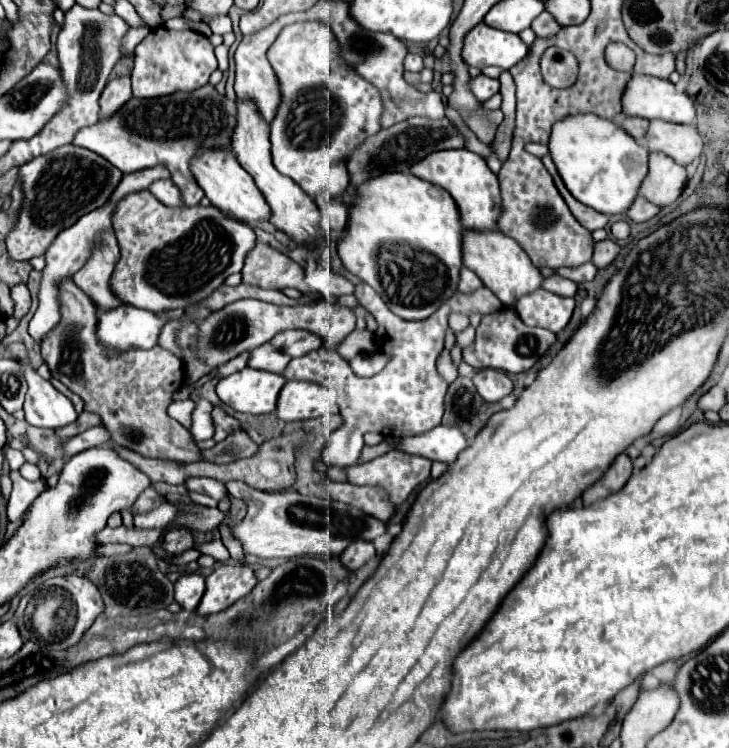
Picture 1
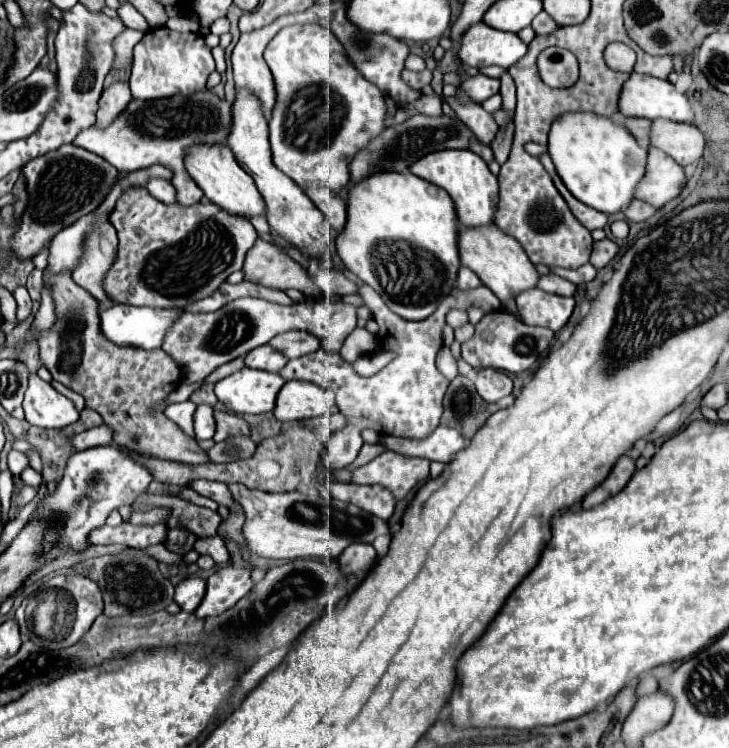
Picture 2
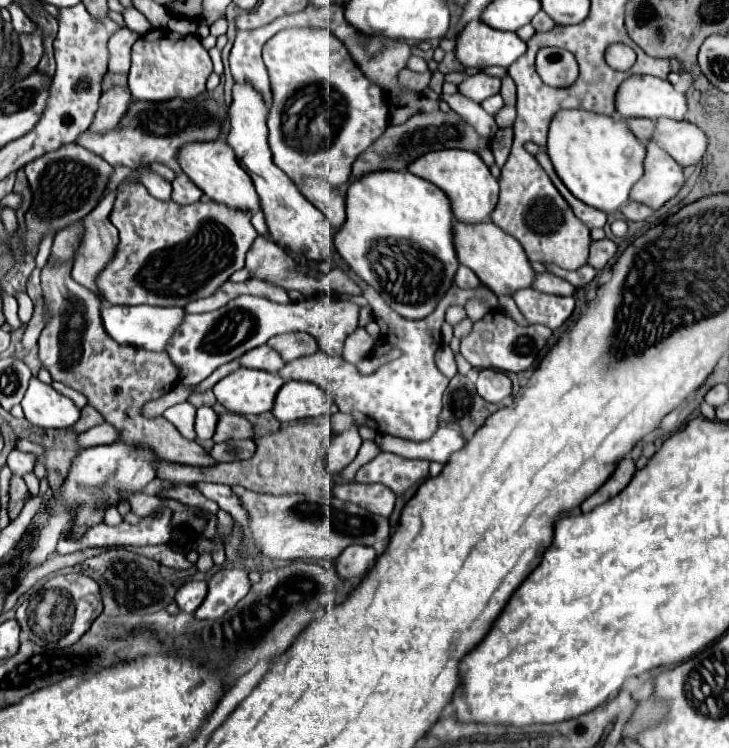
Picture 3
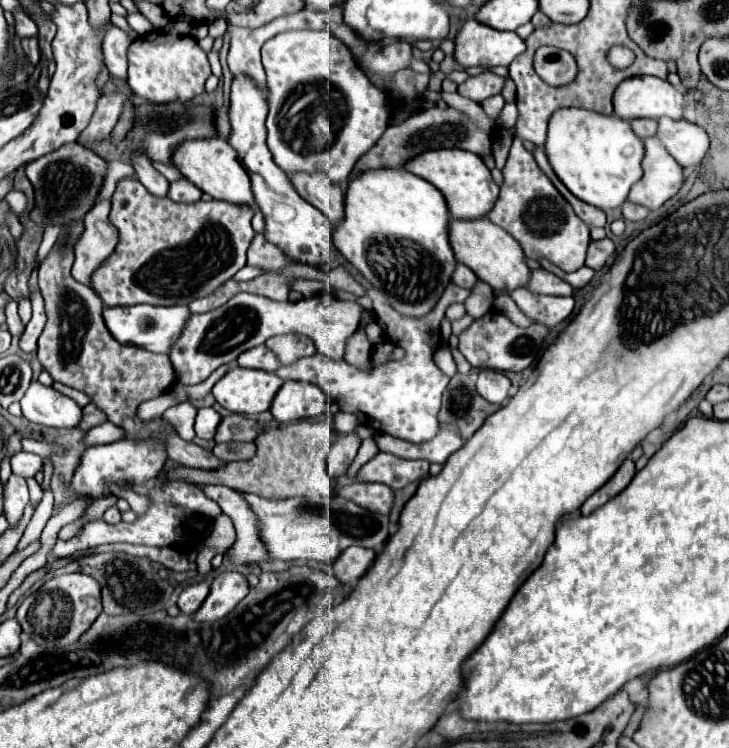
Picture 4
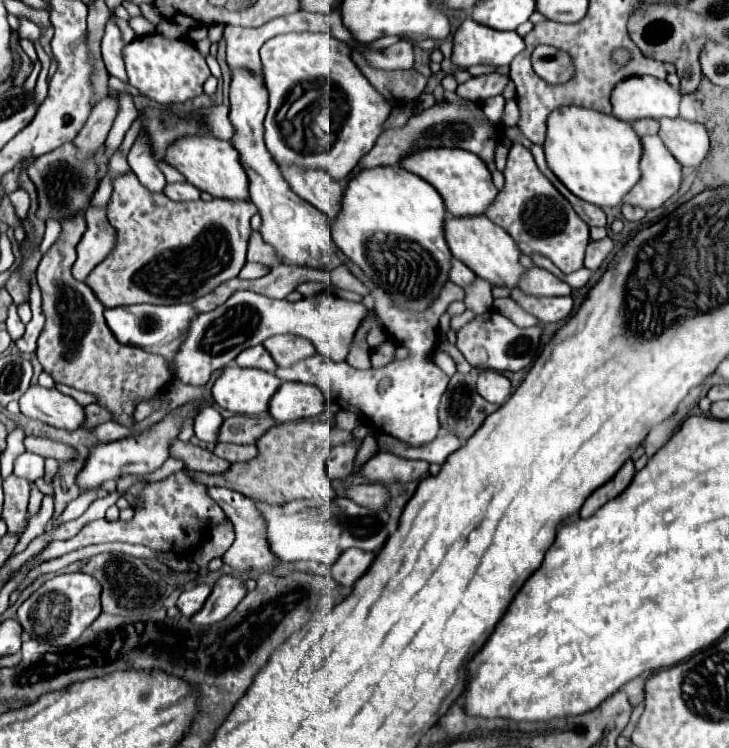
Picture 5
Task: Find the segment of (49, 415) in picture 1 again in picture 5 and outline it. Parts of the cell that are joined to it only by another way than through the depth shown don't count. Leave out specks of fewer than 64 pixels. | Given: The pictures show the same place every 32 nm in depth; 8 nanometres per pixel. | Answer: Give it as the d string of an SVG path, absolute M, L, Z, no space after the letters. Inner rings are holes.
M30 386L24 396L18 400L20 412L28 418L42 420L54 428L78 430L84 424L84 408L70 396L64 396L58 390L48 390L42 386Z

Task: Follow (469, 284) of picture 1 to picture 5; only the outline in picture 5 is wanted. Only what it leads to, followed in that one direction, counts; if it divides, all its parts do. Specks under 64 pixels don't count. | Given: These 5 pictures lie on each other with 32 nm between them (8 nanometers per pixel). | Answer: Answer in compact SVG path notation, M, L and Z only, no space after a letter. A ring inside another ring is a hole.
M452 258L452 272L450 272L450 276L448 276L450 282L454 282L454 284L458 284L458 286L468 286L474 278L476 278L476 276L474 276L474 272L468 270L468 266L464 266L460 260Z

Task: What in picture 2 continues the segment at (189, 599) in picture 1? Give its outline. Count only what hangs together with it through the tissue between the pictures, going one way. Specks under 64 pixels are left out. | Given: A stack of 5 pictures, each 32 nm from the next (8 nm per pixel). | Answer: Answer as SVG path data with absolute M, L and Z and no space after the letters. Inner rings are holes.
M188 578L176 586L176 604L184 612L194 612L206 594L206 582L202 578Z

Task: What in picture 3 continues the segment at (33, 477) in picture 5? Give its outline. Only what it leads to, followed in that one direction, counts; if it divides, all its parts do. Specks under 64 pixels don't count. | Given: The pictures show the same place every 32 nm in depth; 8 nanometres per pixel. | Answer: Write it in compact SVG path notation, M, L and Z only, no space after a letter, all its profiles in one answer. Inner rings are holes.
M12 450L8 456L8 466L10 466L12 474L16 474L16 476L24 476L28 472L34 472L36 462L38 462L38 456L26 454L20 450Z

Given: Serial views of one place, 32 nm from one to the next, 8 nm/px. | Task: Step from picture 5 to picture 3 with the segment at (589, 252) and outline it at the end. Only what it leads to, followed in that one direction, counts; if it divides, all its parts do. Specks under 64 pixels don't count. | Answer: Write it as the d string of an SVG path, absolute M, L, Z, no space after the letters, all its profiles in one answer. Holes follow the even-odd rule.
M608 238L592 242L590 244L590 256L588 256L588 264L596 270L602 270L606 266L606 262L616 254L616 244Z

